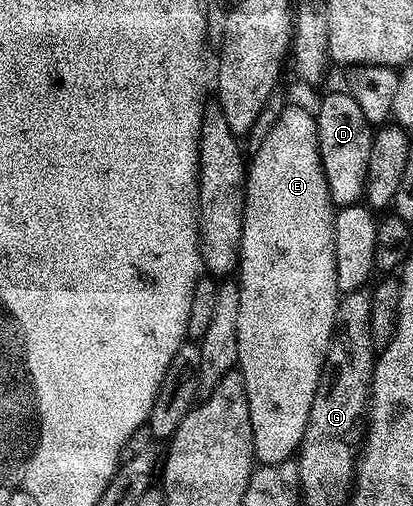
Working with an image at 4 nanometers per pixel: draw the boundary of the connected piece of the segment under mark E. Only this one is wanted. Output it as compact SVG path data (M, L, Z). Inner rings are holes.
M287 106L283 114L279 114L279 122L271 126L271 134L256 145L257 152L247 164L245 178L245 213L243 214L243 238L241 239L241 263L239 275L235 283L239 290L239 322L237 323L237 368L243 374L243 382L247 386L247 402L251 414L251 434L253 435L253 454L261 464L278 464L296 457L298 448L303 442L303 434L307 430L307 418L311 414L311 402L317 393L321 381L321 371L325 368L325 355L329 349L329 339L335 326L335 310L339 293L337 291L337 275L335 274L335 226L333 217L335 205L325 171L321 165L321 155L317 145L317 117L305 108Z

